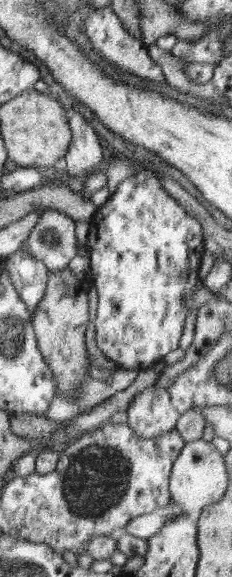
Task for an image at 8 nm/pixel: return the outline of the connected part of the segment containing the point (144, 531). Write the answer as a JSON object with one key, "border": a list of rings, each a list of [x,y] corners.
{"border":[[[170,500],[162,508],[135,516],[130,522],[127,522],[124,530],[132,536],[148,540],[151,536],[160,532],[166,520],[170,520],[173,516],[179,516],[181,513],[184,514],[182,507]]]}

